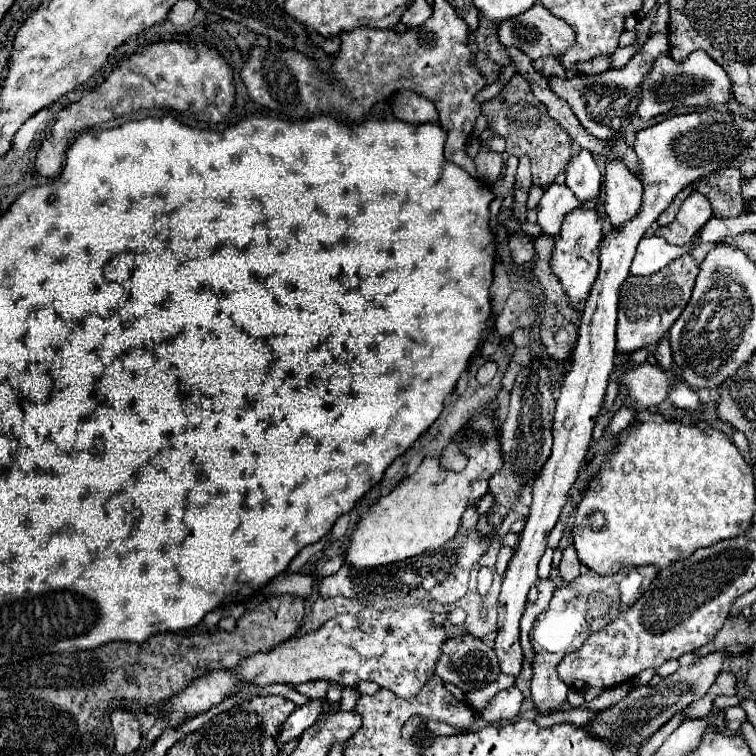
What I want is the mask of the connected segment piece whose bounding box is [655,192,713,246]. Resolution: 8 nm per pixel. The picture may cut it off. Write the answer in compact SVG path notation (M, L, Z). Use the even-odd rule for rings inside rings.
M693 192L679 208L675 220L667 226L661 226L655 234L663 236L669 244L687 244L693 240L693 236L701 230L701 226L713 216L713 210L709 206L709 200Z

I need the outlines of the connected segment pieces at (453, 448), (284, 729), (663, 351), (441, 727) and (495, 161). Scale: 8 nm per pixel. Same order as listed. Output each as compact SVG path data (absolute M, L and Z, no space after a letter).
M453 440L453 442L449 442L449 444L445 446L441 464L443 464L445 468L449 468L449 470L463 470L463 468L465 468L467 458L459 454L459 446L457 446L457 442L455 442L455 440Z
M311 700L309 704L295 708L289 714L289 718L285 720L285 724L281 726L275 746L283 748L287 742L299 738L301 732L305 732L305 728L309 728L309 726L315 724L315 720L321 714L321 710L323 710L323 702L317 702L317 700Z
M667 340L659 342L655 358L657 358L657 364L661 368L665 368L665 372L673 372L673 358L671 358L671 350L669 350L669 342Z
M427 721L427 726L429 726L430 730L433 730L435 734L439 736L448 736L451 734L456 734L457 732L460 732L461 730L454 728L452 726L449 726L445 723L441 722L435 722L435 721Z
M481 144L481 150L475 158L475 166L477 166L477 174L483 182L495 182L501 176L503 170L503 158L501 154L495 152L487 152Z

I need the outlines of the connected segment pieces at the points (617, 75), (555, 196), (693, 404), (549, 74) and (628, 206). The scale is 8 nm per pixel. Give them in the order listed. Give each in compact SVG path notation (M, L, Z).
M657 32L653 34L647 44L629 60L627 66L619 68L619 70L607 70L601 74L591 74L591 76L577 76L577 78L569 78L569 80L549 80L551 90L563 98L565 102L569 102L573 114L577 116L577 120L581 122L581 126L595 136L601 142L611 142L617 138L617 134L621 132L621 128L625 128L631 120L631 116L635 114L637 108L637 100L639 100L639 84L645 76L645 72L651 68L653 60L661 54L669 50L669 40L665 32Z
M551 184L537 206L537 224L545 234L555 238L561 230L563 218L579 206L581 202L575 200L573 192L565 184Z
M673 384L673 388L669 388L669 400L677 408L685 408L695 414L703 412L703 404L701 404L697 392L693 392L687 384Z
M553 58L535 60L533 66L535 66L535 70L537 70L543 78L565 78L565 76L567 76L567 70L561 66L561 62L559 62L559 60L553 60Z
M611 160L605 162L605 212L613 222L613 228L619 228L623 220L633 218L641 206L641 182L631 176L625 162Z

